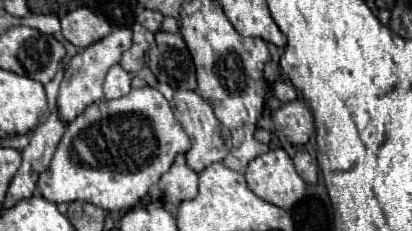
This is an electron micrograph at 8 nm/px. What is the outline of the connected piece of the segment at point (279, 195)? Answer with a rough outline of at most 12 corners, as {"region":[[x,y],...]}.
{"region":[[283,149],[253,159],[245,179],[257,197],[291,209],[305,183]]}

